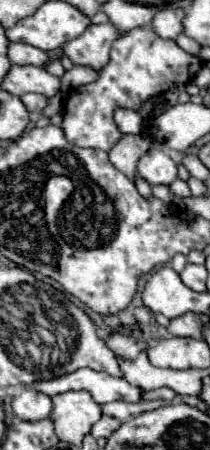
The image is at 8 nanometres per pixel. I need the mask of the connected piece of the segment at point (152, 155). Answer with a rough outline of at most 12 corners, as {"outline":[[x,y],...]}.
{"outline":[[148,150],[136,168],[148,184],[172,184],[176,164],[162,150]]}

